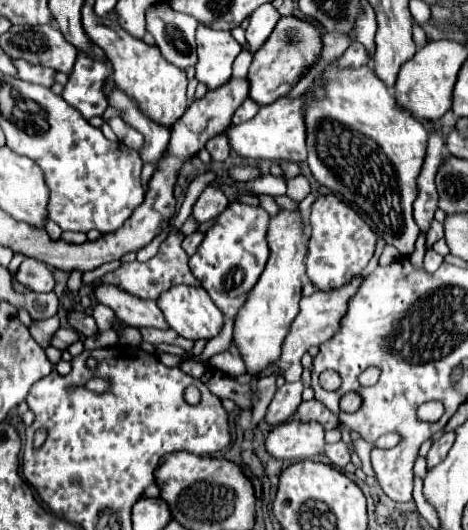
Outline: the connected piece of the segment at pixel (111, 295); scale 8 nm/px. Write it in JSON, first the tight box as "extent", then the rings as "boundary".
{"extent":[95,286,169,330],"boundary":[[[105,286],[105,290],[95,290],[97,302],[109,306],[119,320],[137,328],[161,328],[169,330],[169,324],[157,306],[157,302],[141,302],[123,290],[115,290],[115,286]]]}

